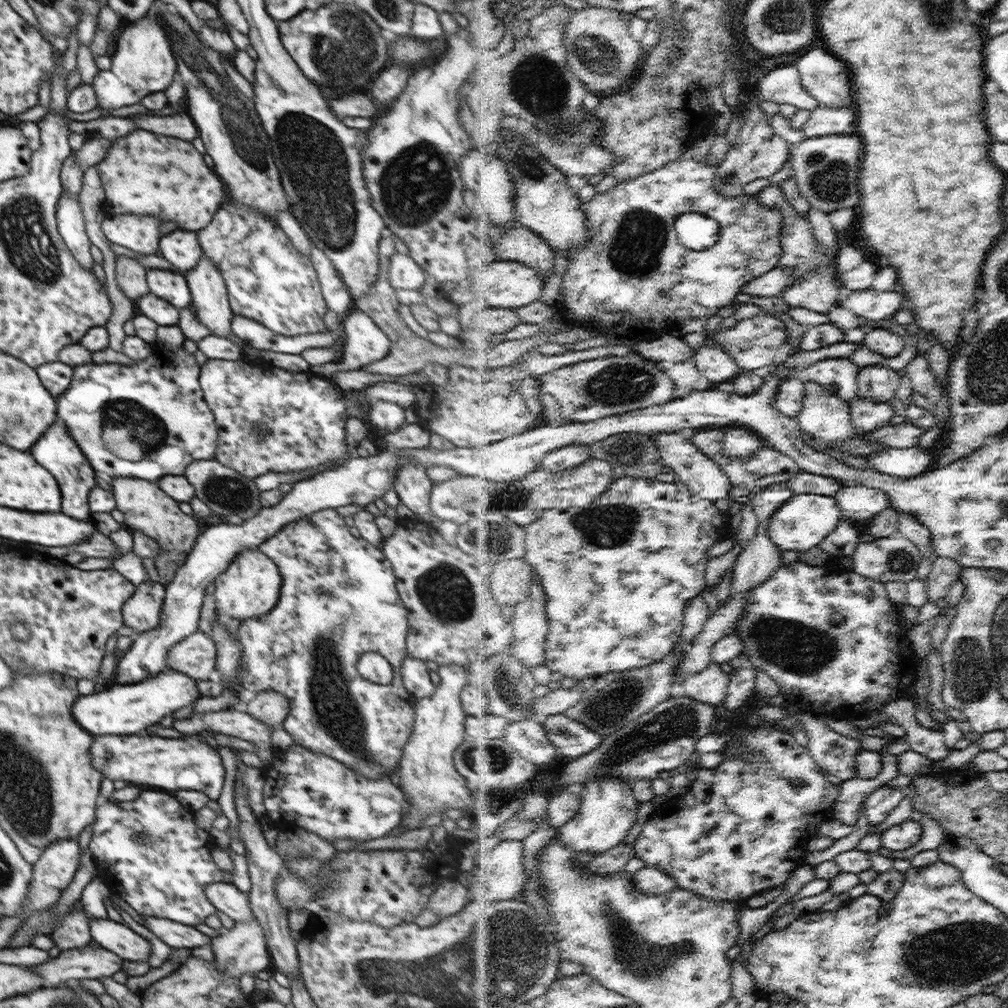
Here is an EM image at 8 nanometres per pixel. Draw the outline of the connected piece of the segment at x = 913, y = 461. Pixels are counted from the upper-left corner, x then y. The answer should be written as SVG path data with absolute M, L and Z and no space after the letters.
M915 446L910 448L888 448L876 452L868 458L870 468L876 468L889 475L910 478L920 476L927 471L930 455L927 449Z

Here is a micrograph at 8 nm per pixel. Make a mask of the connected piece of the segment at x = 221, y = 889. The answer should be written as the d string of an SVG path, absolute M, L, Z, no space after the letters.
M232 883L208 884L208 886L204 886L204 893L220 912L224 912L235 923L250 922L252 918L256 917L250 909L249 896L242 893Z

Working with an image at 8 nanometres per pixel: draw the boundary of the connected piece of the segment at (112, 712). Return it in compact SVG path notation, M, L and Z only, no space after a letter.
M170 668L158 673L152 678L142 680L139 683L117 684L114 688L106 688L102 692L81 695L72 704L72 717L76 723L84 727L86 731L94 734L145 734L147 728L157 724L167 714L173 714L180 708L188 706L202 695L196 686L196 679Z

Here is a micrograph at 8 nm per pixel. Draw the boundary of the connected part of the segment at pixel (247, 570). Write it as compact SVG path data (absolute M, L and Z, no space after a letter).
M259 548L239 552L226 571L214 581L216 588L213 596L218 616L228 615L239 621L258 618L272 610L278 603L282 584L278 566Z

